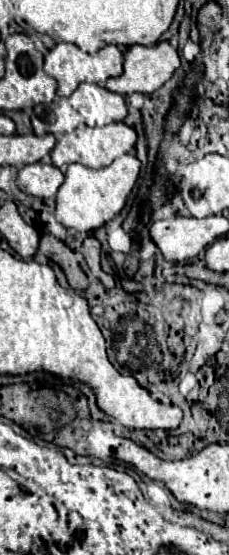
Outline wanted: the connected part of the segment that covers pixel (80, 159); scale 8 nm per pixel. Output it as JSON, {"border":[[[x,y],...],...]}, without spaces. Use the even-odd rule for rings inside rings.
{"border":[[[122,121],[104,125],[104,127],[80,125],[72,133],[62,135],[62,139],[52,149],[50,157],[52,157],[52,163],[60,169],[64,169],[70,163],[80,163],[80,165],[86,165],[90,169],[102,169],[102,167],[110,165],[116,157],[120,157],[124,153],[135,156],[134,145],[136,145],[136,131],[130,125],[122,123]]]}

